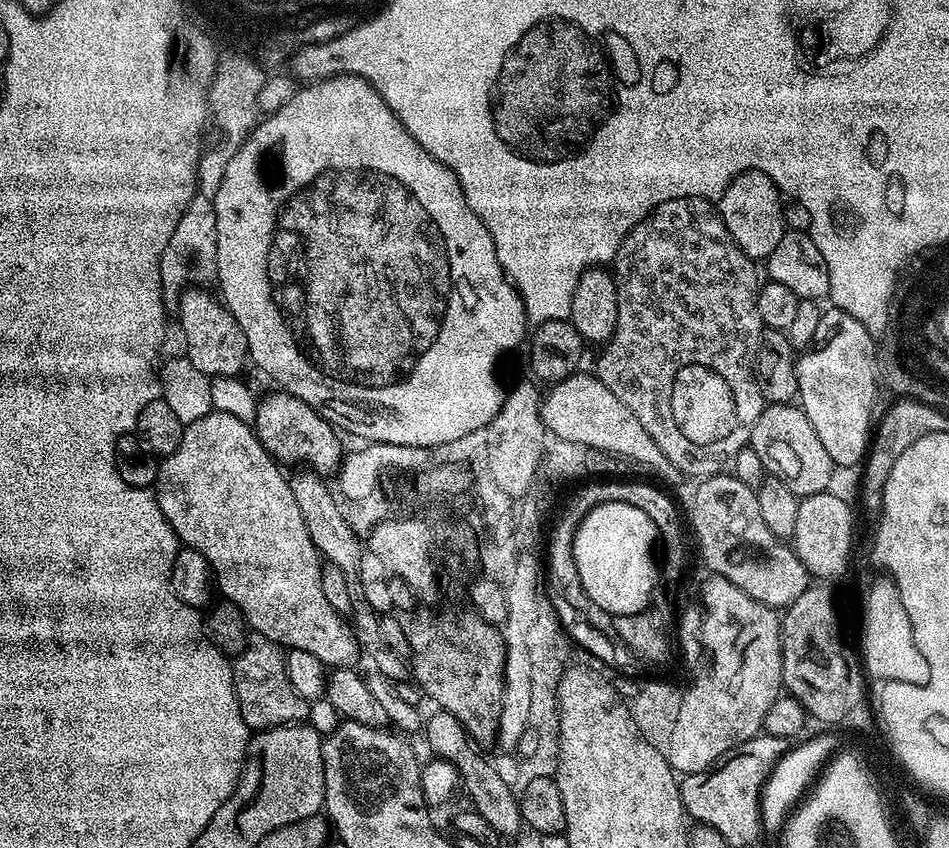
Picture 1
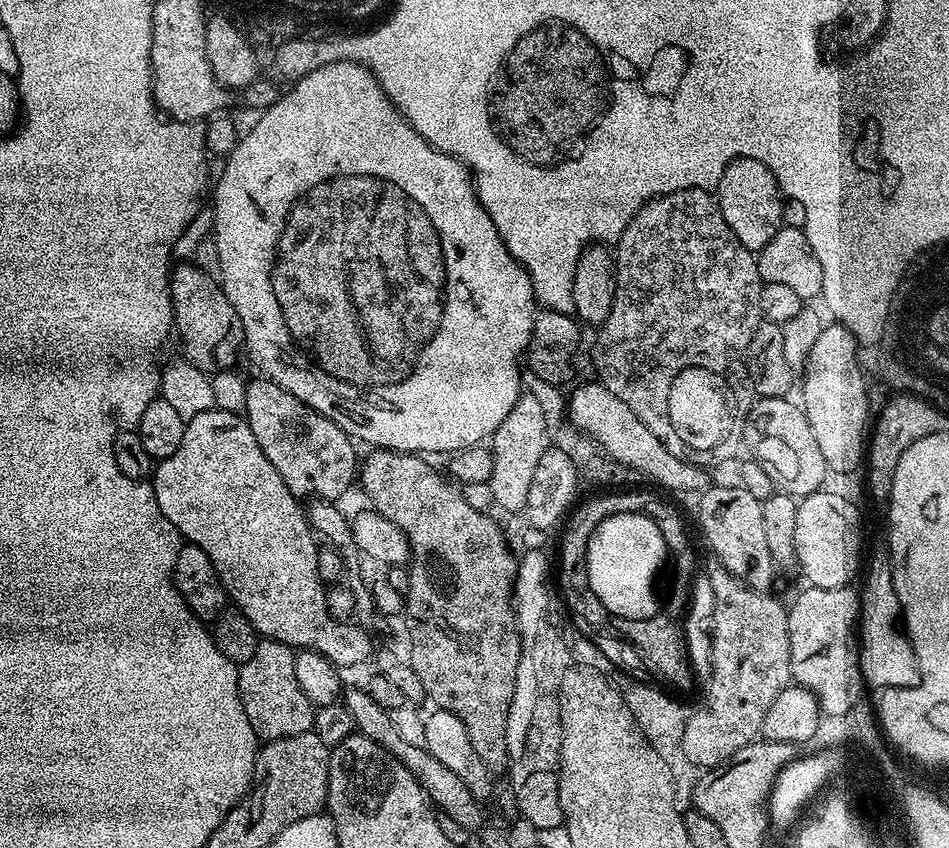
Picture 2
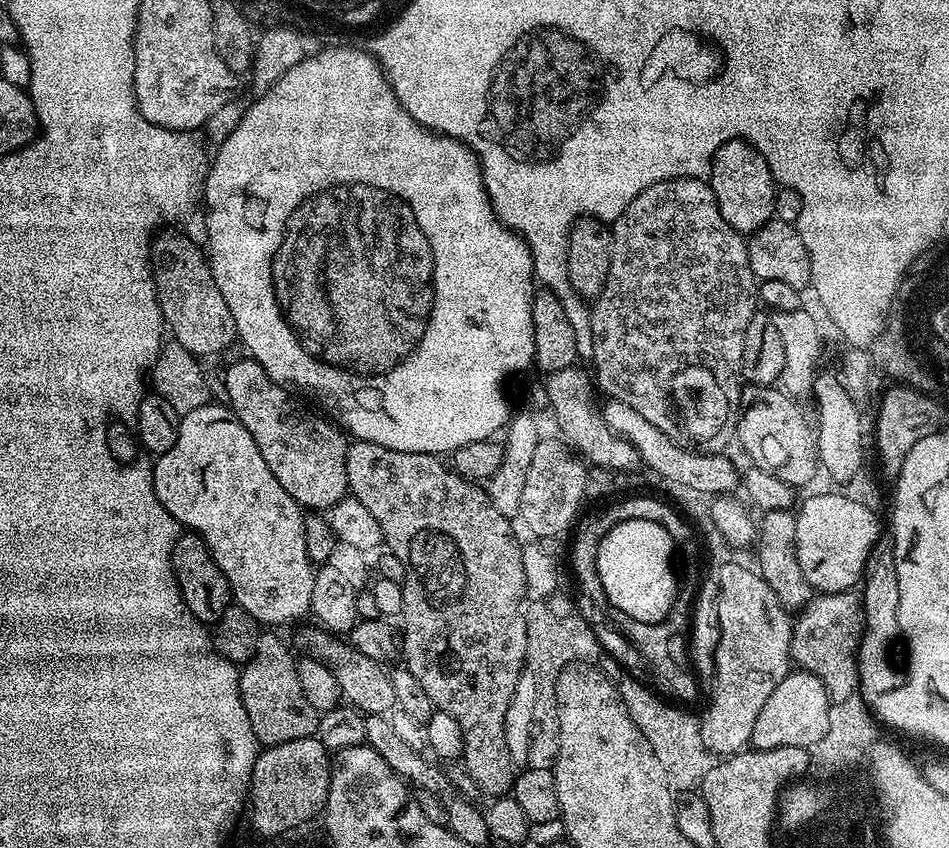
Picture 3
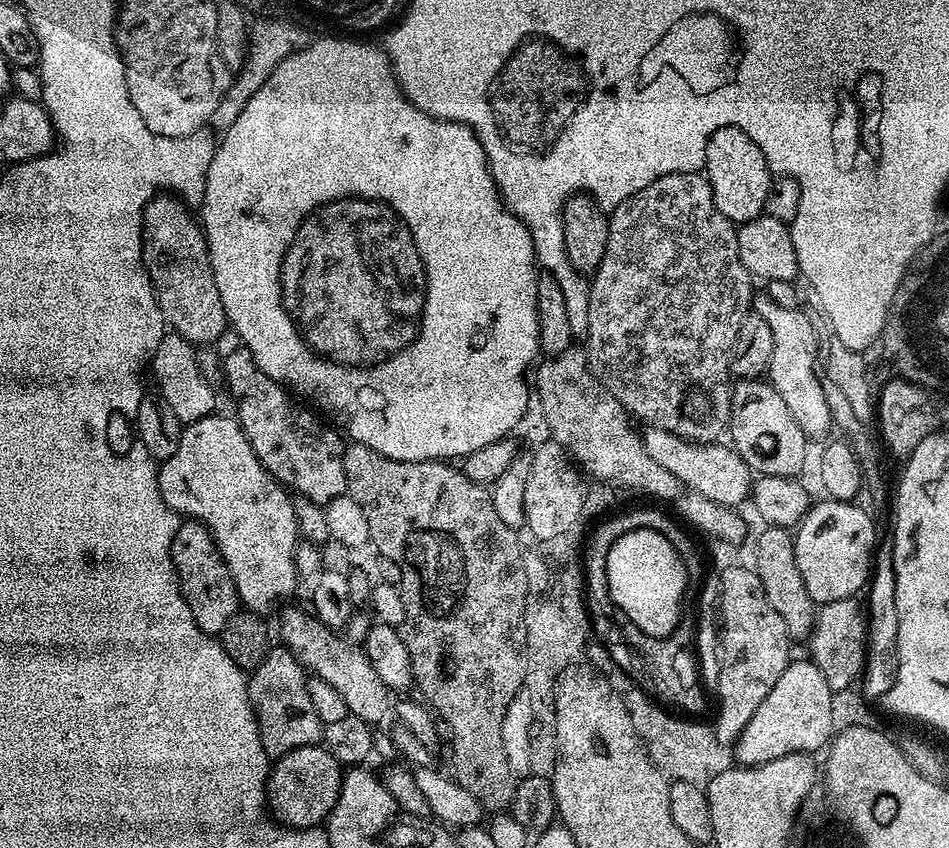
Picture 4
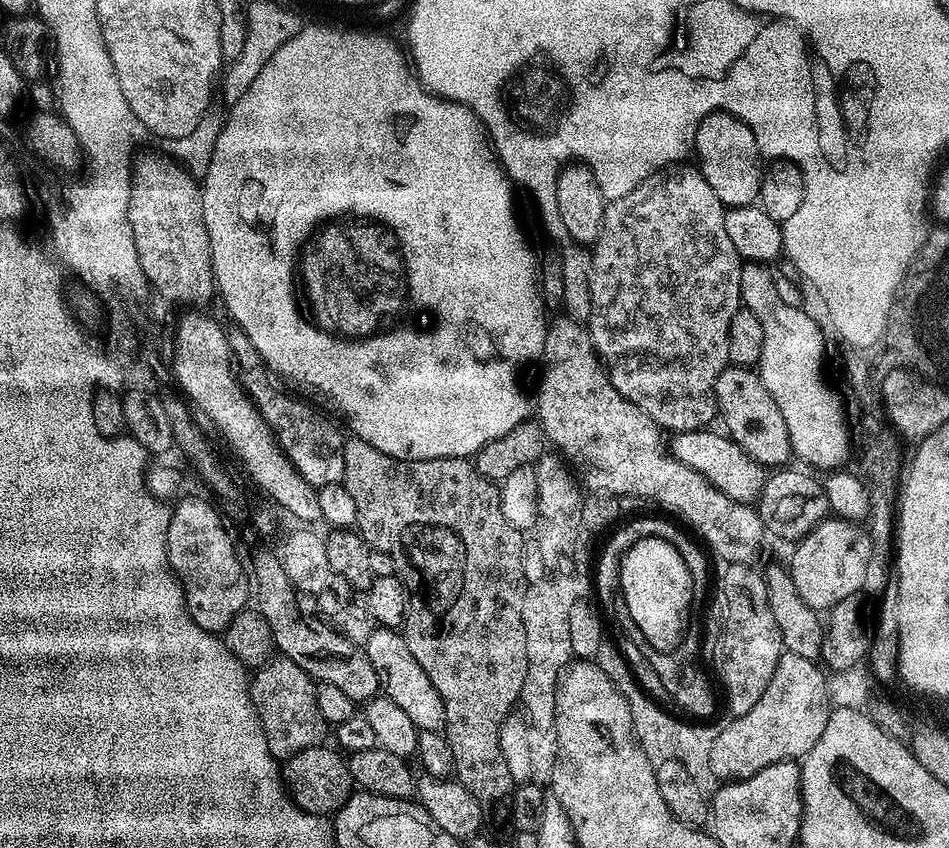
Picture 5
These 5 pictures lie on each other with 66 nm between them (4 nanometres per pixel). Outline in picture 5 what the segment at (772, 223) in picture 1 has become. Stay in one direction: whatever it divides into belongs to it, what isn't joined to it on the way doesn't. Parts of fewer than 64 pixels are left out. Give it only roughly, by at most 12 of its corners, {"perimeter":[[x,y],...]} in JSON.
{"perimeter":[[710,113],[694,156],[729,209],[757,203],[760,147],[750,126]]}

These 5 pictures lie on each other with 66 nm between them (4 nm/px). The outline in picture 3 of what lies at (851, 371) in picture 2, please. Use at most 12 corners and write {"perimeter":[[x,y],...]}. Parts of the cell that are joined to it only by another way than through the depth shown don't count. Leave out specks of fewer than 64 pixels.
{"perimeter":[[834,371],[812,381],[821,469],[836,482],[865,467],[861,409]]}

